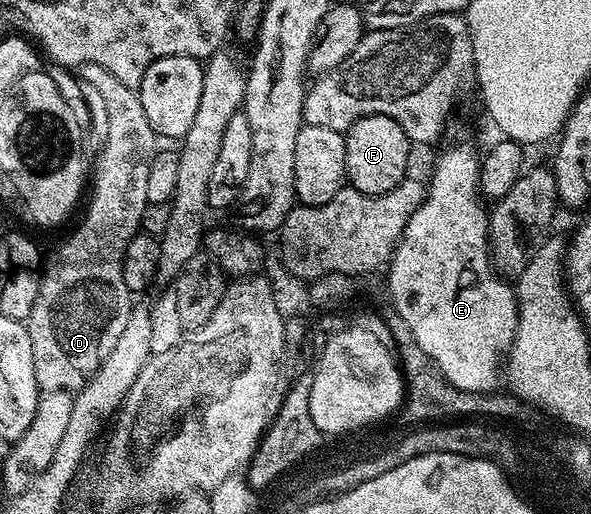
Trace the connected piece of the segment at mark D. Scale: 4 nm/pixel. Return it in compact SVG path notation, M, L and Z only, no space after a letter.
M98 63L79 66L78 77L85 86L88 84L90 88L96 89L100 96L100 105L108 116L108 134L96 157L96 170L90 173L92 198L88 201L88 214L73 231L72 238L62 242L49 261L47 258L42 269L38 298L26 318L35 379L43 392L78 391L110 355L126 327L134 308L134 297L124 281L124 252L133 237L141 232L140 220L149 204L146 199L146 175L150 175L150 163L154 163L158 152L156 132L146 120L146 110L142 108L142 99L137 90L126 87L126 83L110 75L106 67L98 67Z

